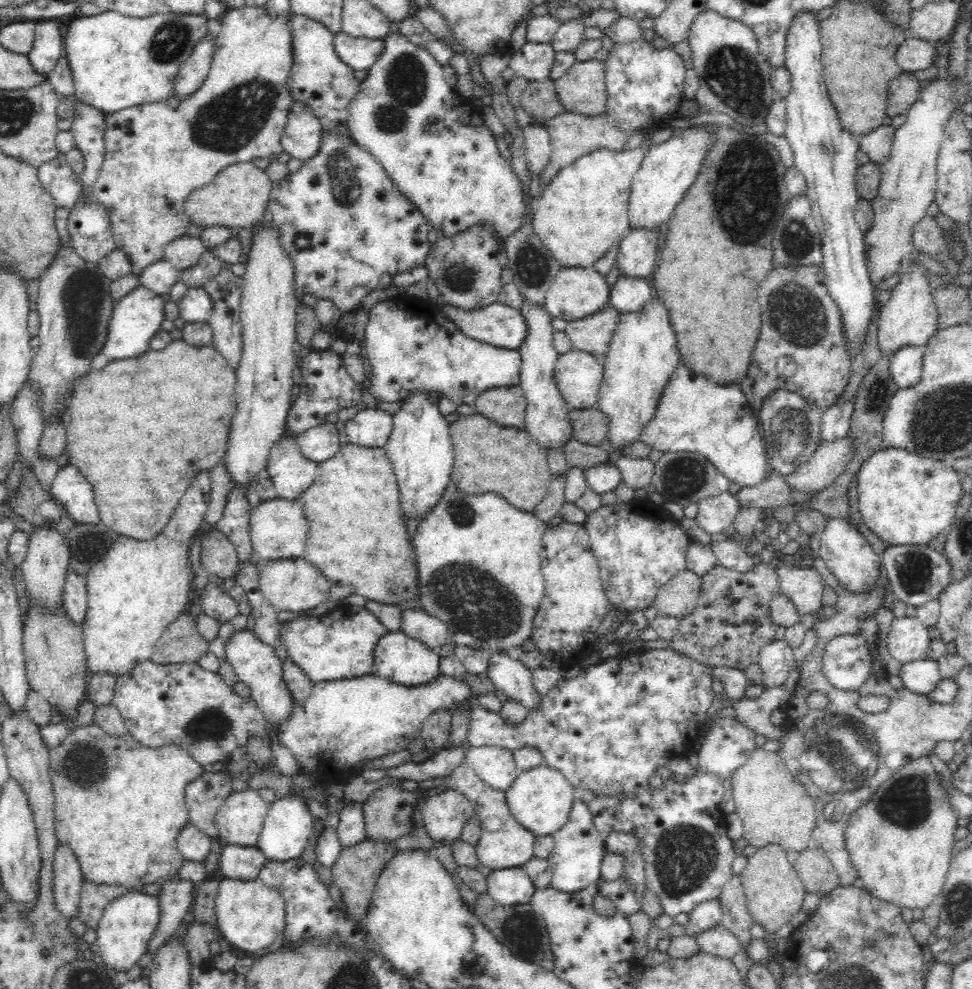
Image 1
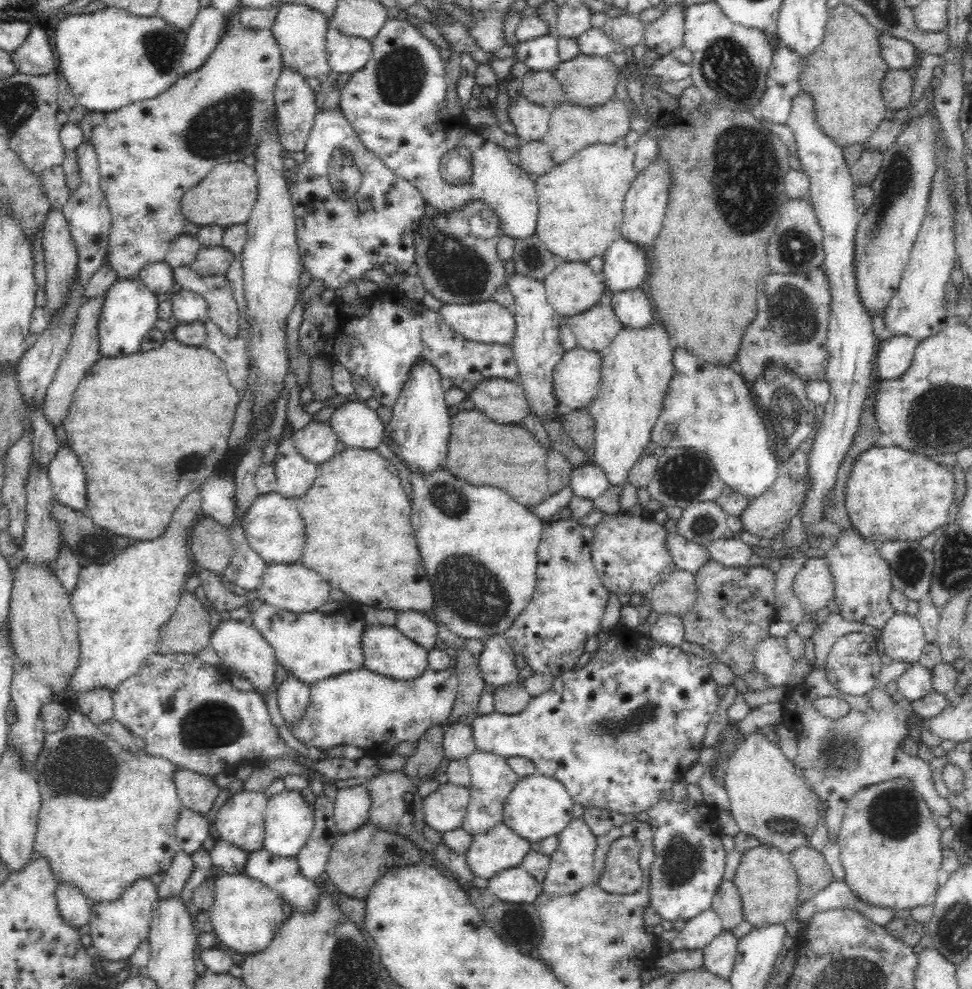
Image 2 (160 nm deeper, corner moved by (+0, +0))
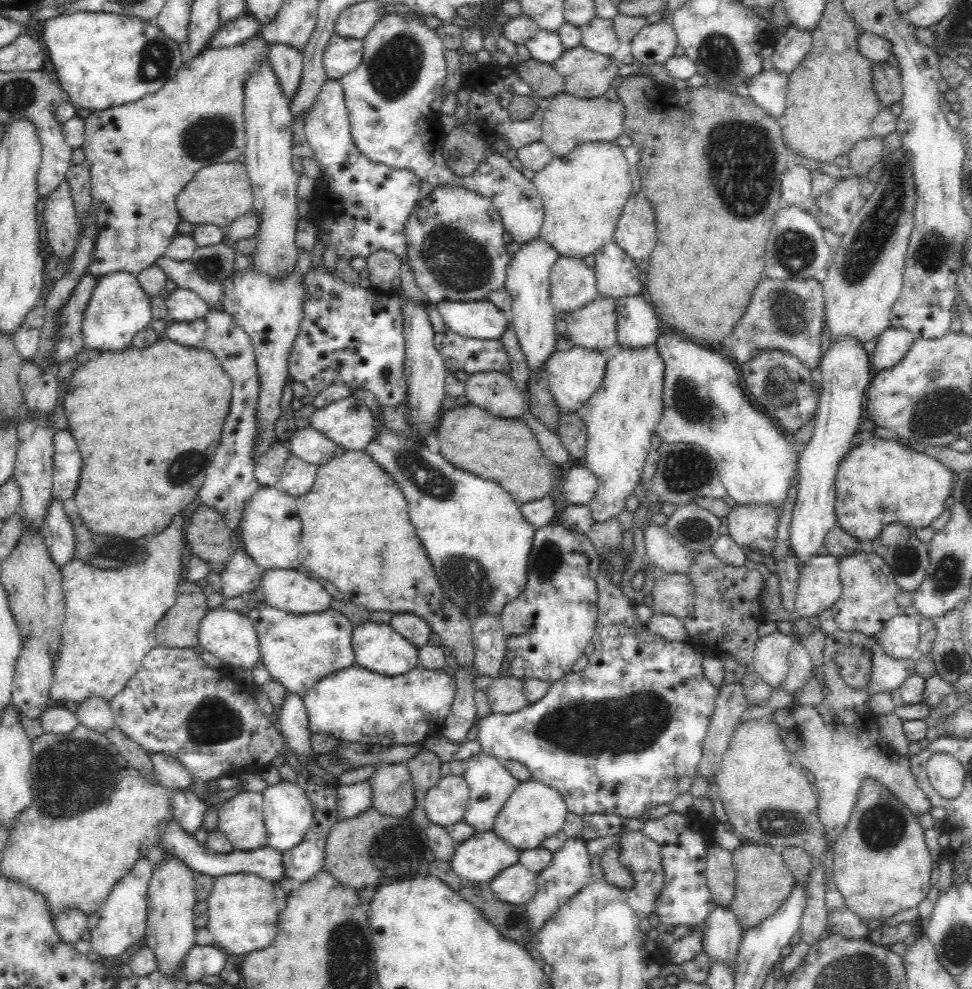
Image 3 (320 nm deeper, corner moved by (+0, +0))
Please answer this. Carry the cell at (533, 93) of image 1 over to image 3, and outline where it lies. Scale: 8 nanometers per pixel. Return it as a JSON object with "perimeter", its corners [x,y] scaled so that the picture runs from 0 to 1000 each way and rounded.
{"perimeter":[[[549,58],[537,61],[531,66],[535,79],[558,99],[581,93],[580,78],[564,63],[556,63]]]}

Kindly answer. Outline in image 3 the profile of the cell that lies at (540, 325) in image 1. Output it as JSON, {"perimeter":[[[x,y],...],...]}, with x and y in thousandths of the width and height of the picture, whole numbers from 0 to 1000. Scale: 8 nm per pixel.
{"perimeter":[[[556,239],[547,244],[541,245],[523,267],[520,292],[527,300],[527,316],[525,317],[529,327],[532,343],[535,345],[537,356],[540,358],[546,376],[556,374],[566,362],[572,346],[571,311],[566,303],[566,272],[576,257],[564,248]]]}

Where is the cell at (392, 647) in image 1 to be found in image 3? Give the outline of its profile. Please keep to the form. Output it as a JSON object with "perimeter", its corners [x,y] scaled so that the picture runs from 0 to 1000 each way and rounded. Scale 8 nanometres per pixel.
{"perimeter":[[[372,629],[362,637],[362,657],[365,670],[388,681],[412,683],[428,674],[431,669],[430,656],[409,641],[400,631]]]}

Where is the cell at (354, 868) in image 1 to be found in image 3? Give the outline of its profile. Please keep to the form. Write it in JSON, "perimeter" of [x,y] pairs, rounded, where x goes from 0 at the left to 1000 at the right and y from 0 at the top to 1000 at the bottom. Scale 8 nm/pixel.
{"perimeter":[[[381,815],[368,821],[364,827],[349,827],[340,837],[334,853],[333,880],[348,892],[372,900],[377,896],[389,896],[402,892],[414,892],[429,886],[441,884],[440,877],[450,870],[437,839],[432,837],[421,825],[395,825]]]}

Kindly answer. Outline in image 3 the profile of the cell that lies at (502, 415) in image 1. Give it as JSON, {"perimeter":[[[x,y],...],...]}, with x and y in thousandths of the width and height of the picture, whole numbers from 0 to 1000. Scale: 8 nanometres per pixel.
{"perimeter":[[[510,374],[484,378],[478,384],[478,399],[488,411],[516,423],[531,424],[542,413],[531,385]]]}

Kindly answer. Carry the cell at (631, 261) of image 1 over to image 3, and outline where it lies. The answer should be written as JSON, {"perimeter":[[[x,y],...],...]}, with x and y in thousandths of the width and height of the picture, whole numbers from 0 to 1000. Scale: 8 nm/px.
{"perimeter":[[[632,245],[624,246],[612,256],[610,272],[617,299],[635,302],[660,297],[660,275]]]}

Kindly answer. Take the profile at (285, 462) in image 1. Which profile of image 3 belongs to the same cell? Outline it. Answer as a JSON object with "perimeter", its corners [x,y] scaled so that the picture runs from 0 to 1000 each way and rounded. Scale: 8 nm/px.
{"perimeter":[[[299,460],[292,470],[290,480],[284,487],[283,492],[296,498],[298,502],[307,503],[315,499],[325,485],[326,473],[313,467],[309,463]]]}

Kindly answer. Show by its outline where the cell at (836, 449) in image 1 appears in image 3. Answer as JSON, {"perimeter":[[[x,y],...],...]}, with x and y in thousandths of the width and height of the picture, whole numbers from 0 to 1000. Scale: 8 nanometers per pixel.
{"perimeter":[[[757,511],[747,520],[750,541],[760,553],[769,552],[772,556],[791,561],[798,550],[798,533],[802,519],[802,515],[792,511]]]}

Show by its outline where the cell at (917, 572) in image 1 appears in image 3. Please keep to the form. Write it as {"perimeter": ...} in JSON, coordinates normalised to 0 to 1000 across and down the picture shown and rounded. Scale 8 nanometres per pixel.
{"perimeter":[[[926,529],[909,532],[897,550],[897,557],[916,571],[926,597],[937,599],[953,582],[955,554],[955,548],[947,547],[940,538]]]}

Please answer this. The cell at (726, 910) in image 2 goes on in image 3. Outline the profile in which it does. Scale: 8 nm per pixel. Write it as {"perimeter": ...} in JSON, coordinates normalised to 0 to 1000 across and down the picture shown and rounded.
{"perimeter":[[[736,848],[726,857],[727,895],[731,907],[743,916],[751,917],[756,900],[756,876],[751,860],[739,853]]]}

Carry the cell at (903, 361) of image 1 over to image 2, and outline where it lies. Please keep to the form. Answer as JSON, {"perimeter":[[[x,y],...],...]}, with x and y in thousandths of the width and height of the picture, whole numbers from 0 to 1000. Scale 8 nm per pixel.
{"perimeter":[[[914,339],[903,347],[900,366],[906,384],[920,384],[934,374],[945,344],[934,339]]]}

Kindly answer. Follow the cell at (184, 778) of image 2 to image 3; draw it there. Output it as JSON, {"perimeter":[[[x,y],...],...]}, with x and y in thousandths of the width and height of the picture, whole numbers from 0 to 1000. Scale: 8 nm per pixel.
{"perimeter":[[[152,760],[160,788],[171,798],[195,799],[199,785],[181,766],[167,761]]]}

